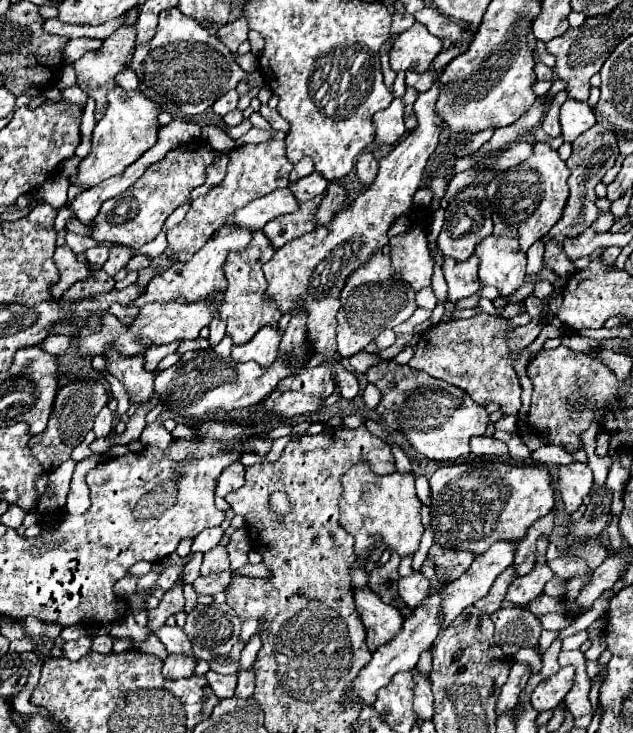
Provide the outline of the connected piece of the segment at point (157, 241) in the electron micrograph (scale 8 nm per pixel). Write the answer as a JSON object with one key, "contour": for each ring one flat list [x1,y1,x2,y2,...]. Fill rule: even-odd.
{"contour":[[161,232,152,241,145,244,139,249,133,249,128,246,124,247,129,248,134,256,138,254,146,254,151,259,154,259,157,256,161,255,165,251,167,246,168,244,166,239,166,233]]}

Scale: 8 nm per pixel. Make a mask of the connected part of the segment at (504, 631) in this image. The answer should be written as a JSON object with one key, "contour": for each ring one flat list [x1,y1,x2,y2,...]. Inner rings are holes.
{"contour":[[507,608,491,614,495,624,495,642,507,656,513,656,519,648,535,648,543,630,541,620,525,608]]}

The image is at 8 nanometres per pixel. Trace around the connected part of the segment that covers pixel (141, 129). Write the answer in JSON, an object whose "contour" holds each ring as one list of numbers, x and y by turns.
{"contour":[[115,88,107,94,107,110,105,116,97,122,95,130,93,130,93,138,91,138,91,154,87,158,81,160,77,174,73,178,69,178,71,186,79,186,83,190,97,186,99,182,103,182,109,176,117,176,123,174,123,170,133,164,135,160,141,158,141,154,145,150,149,150,155,140,157,140,157,130,159,130,159,122,157,122,157,112,159,106,155,102,151,102,149,98,145,98,139,90,129,90,125,92,123,88]]}

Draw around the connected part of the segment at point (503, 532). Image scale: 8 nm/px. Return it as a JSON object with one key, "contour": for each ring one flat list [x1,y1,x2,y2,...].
{"contour":[[453,464,441,466,431,478,431,528,435,532,435,542,443,548,453,550,471,550,475,556,481,556,495,542,513,542,519,544,529,526,551,512,553,508,553,486,551,476,545,466,513,466,513,464]]}

